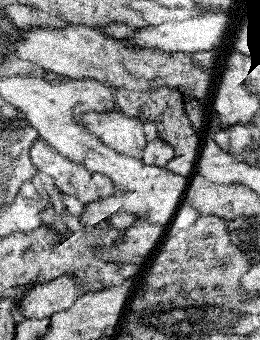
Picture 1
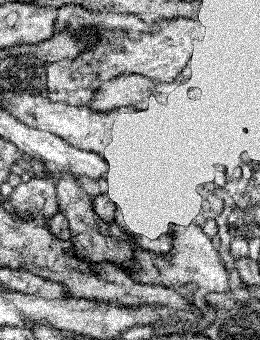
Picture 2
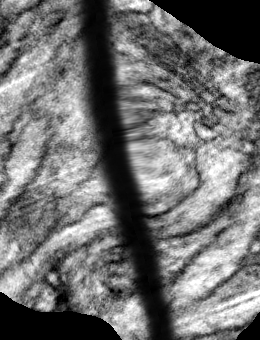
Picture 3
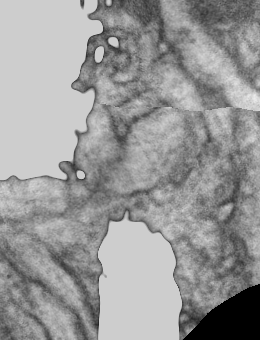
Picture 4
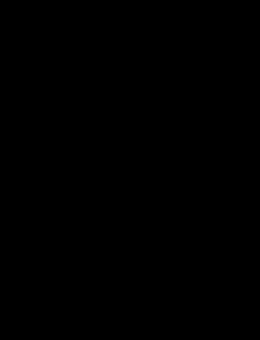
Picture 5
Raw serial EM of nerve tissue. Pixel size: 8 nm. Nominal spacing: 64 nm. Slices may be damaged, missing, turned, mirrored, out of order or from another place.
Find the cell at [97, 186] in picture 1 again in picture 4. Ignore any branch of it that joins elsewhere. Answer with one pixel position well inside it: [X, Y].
[104, 92]

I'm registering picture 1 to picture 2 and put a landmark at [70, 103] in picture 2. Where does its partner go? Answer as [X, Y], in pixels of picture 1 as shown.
[204, 215]

